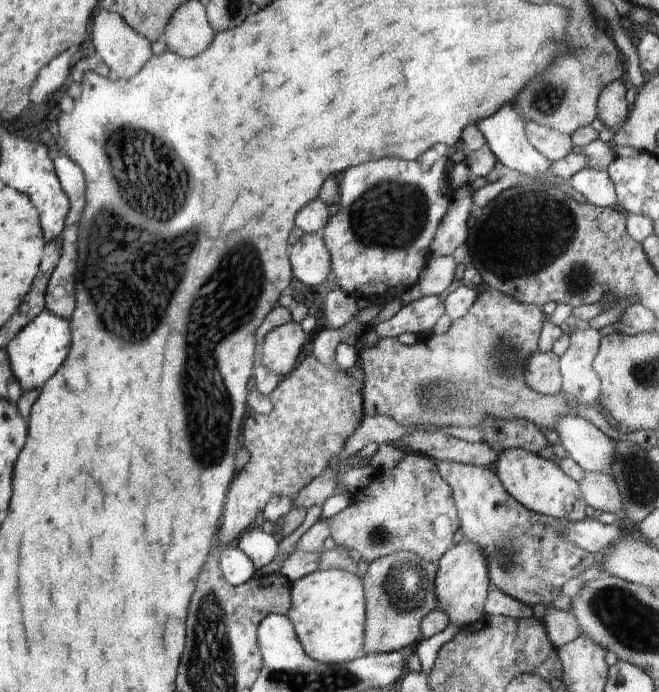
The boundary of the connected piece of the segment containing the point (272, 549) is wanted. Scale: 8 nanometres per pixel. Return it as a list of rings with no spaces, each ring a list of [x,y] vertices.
[[[252,526],[235,543],[253,562],[257,571],[272,562],[279,550],[279,538],[275,529],[267,527]]]

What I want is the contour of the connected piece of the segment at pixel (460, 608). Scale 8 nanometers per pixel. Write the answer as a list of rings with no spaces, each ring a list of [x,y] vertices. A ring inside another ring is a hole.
[[[464,539],[459,544],[450,547],[437,563],[435,593],[438,608],[448,615],[449,624],[455,623],[465,627],[480,620],[485,613],[489,578],[483,554],[473,542]]]

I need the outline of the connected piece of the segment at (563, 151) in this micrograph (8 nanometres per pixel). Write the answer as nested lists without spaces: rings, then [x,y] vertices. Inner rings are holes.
[[[525,120],[525,133],[530,144],[551,161],[564,158],[573,148],[571,135],[534,121]]]

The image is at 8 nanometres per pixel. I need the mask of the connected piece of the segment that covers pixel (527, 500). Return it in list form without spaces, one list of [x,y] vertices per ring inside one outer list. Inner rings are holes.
[[[509,448],[499,451],[493,469],[508,494],[528,510],[561,521],[578,522],[586,519],[584,510],[587,504],[579,484],[551,460],[546,460],[532,451]]]

